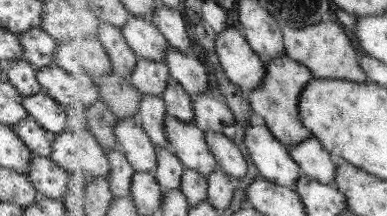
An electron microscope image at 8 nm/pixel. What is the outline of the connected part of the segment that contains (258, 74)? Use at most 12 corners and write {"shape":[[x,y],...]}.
{"shape":[[227,27],[214,45],[231,82],[261,86],[266,63],[246,34]]}

